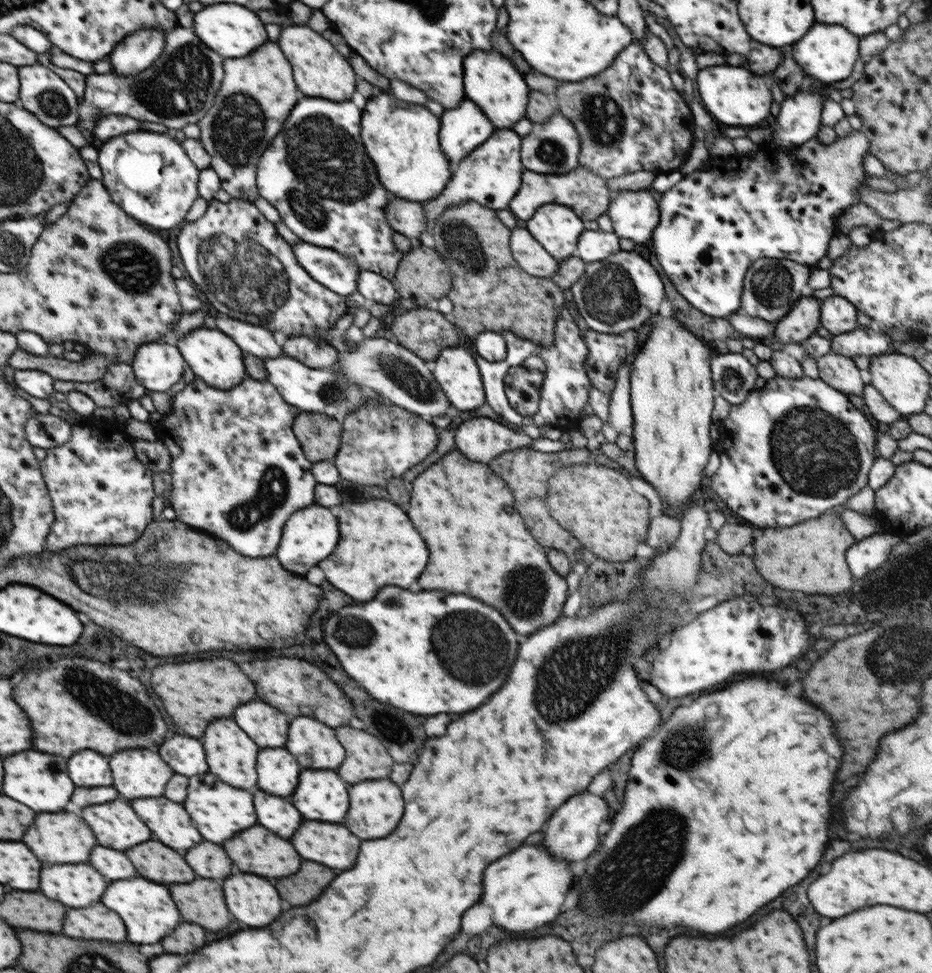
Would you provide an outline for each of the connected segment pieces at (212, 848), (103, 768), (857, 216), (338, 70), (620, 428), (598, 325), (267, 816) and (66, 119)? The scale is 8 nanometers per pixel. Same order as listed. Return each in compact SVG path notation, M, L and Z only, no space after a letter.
M202 842L196 848L190 848L184 856L192 868L196 868L196 874L202 878L226 878L232 874L232 862L226 856L226 852L212 844Z
M94 750L76 752L76 756L68 760L68 768L72 768L72 780L80 786L112 786L108 760Z
M858 203L850 205L838 215L836 220L837 228L844 235L849 235L850 230L856 226L868 226L872 230L881 229L885 232L895 230L902 225L902 222L897 220L884 220L879 217L872 208L866 204Z
M290 26L282 30L278 44L292 64L296 86L306 96L320 96L328 100L348 100L354 94L357 89L354 88L357 78L349 59L340 54L326 38L322 38L320 33L310 30L308 26Z
M632 360L621 364L617 374L616 384L609 397L608 423L596 433L600 444L615 443L622 432L631 433L633 430L632 410L630 404L630 370Z
M623 249L602 260L586 263L584 274L570 290L588 326L596 332L623 333L637 331L647 323L666 296L662 276L653 265L640 254Z
M256 790L256 816L258 824L276 832L280 838L290 838L292 832L300 826L300 812L282 796L272 796L262 790Z
M41 64L20 66L20 101L28 112L35 113L49 127L76 126L80 118L78 100L74 91L58 73Z

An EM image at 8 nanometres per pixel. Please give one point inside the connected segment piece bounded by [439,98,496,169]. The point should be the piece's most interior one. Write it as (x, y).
(463, 129)

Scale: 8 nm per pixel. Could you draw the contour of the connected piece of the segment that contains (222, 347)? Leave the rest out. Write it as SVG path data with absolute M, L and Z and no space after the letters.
M194 328L176 342L182 349L184 359L188 361L196 377L202 378L206 384L219 389L231 389L243 382L248 376L246 355L231 336L220 329Z

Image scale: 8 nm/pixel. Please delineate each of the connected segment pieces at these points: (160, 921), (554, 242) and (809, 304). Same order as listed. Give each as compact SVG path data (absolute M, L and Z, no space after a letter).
M144 878L112 882L112 888L104 892L104 900L100 902L108 904L108 908L124 916L124 924L128 924L128 940L134 944L156 944L164 936L172 934L174 928L180 924L180 914L170 898L168 888Z
M544 204L526 221L528 232L556 260L574 255L578 237L584 231L584 222L566 206Z
M810 293L800 297L786 316L776 322L774 337L785 345L790 342L801 343L817 334L821 325L820 305L821 300Z

